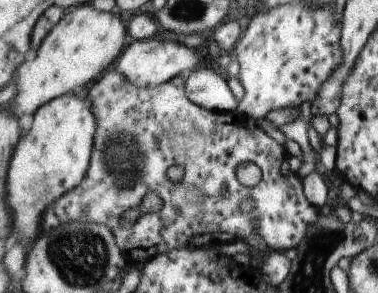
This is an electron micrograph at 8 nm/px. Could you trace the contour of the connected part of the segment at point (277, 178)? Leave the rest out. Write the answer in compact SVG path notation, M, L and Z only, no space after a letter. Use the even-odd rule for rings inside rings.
M116 67L115 69L111 69L110 71L102 74L99 80L96 80L94 84L90 85L89 101L92 104L92 111L95 112L99 129L96 131L95 149L93 151L88 174L79 186L61 198L61 201L57 203L57 207L54 207L54 213L61 224L68 224L79 220L89 220L90 222L100 223L110 227L116 237L116 242L120 245L122 251L128 257L129 263L142 264L145 266L147 262L155 259L155 257L169 253L173 250L180 250L184 247L211 248L214 245L220 246L233 242L241 242L243 240L247 241L250 239L250 235L255 235L255 233L258 233L264 239L269 250L275 252L285 252L287 249L297 249L301 245L301 242L305 241L309 227L315 226L319 221L319 208L316 204L313 204L306 195L304 190L304 180L301 179L297 173L289 170L291 169L291 167L289 167L289 165L291 165L291 163L289 163L289 158L291 156L288 155L285 147L277 144L276 139L269 137L265 131L262 131L261 127L257 125L257 122L253 118L247 117L247 115L242 114L239 111L214 112L210 109L194 104L189 99L186 92L186 76L179 75L157 87L142 88L136 86L133 82L130 82L126 78L126 75L122 74ZM177 163L179 163L179 166L187 169L187 175L185 175L183 183L181 180L179 183L173 182L169 179L169 177L167 177L167 171L169 171L173 165L177 165ZM241 163L254 163L260 168L262 177L256 186L246 187L245 185L241 185L241 183L239 183L239 179L237 179L237 175L235 175L235 167L237 167L237 165L241 165ZM190 185L194 185L201 192L201 201L197 202L199 203L199 206L197 216L195 218L184 216L187 215L187 213L180 211L178 205L179 195L184 192L184 188L185 191L187 191L187 188L189 188ZM149 191L153 191L153 193L156 193L156 195L160 197L163 205L162 208L158 212L151 212L141 215L129 229L121 227L121 223L119 223L119 221L121 221L123 213L125 213L125 211L129 211L129 209L137 209L137 207L141 207L141 203L143 203L143 199L149 195ZM247 198L251 198L255 202L255 207L250 212L244 212L242 210L242 203Z

